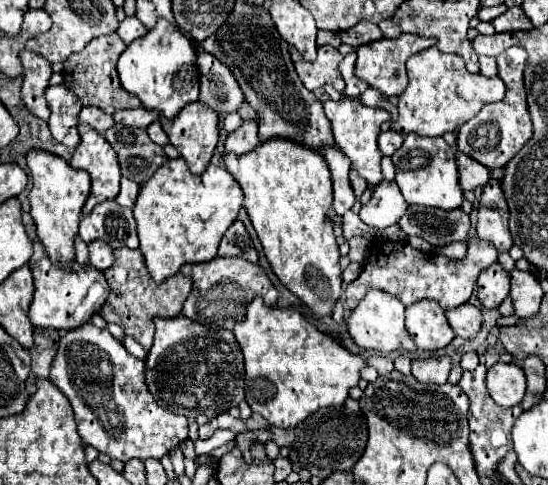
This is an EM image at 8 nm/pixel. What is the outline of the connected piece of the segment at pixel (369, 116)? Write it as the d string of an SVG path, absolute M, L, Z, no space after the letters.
M324 94L320 98L328 120L332 122L332 132L334 132L334 140L340 146L340 150L352 160L352 170L356 170L370 186L376 186L378 182L382 182L382 172L380 172L380 160L382 160L382 152L376 144L376 138L380 134L380 126L382 122L390 120L390 112L384 108L372 108L372 106L364 106L358 100L352 98L342 98L338 102L334 102L328 94Z

